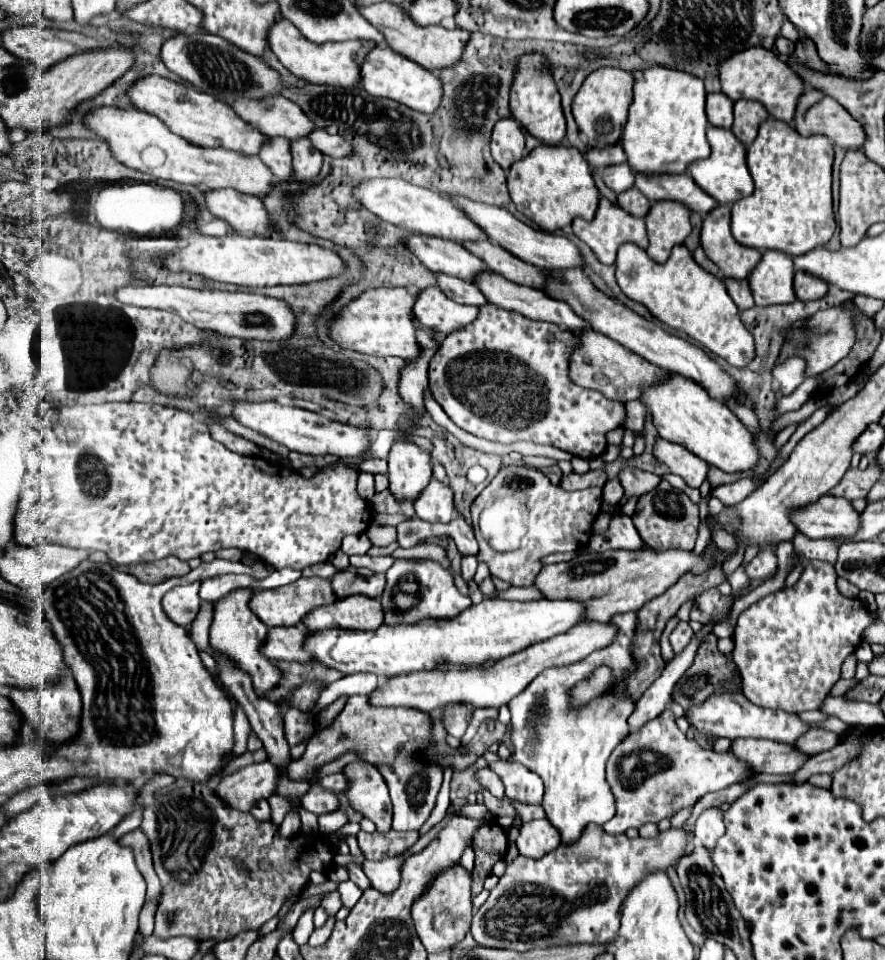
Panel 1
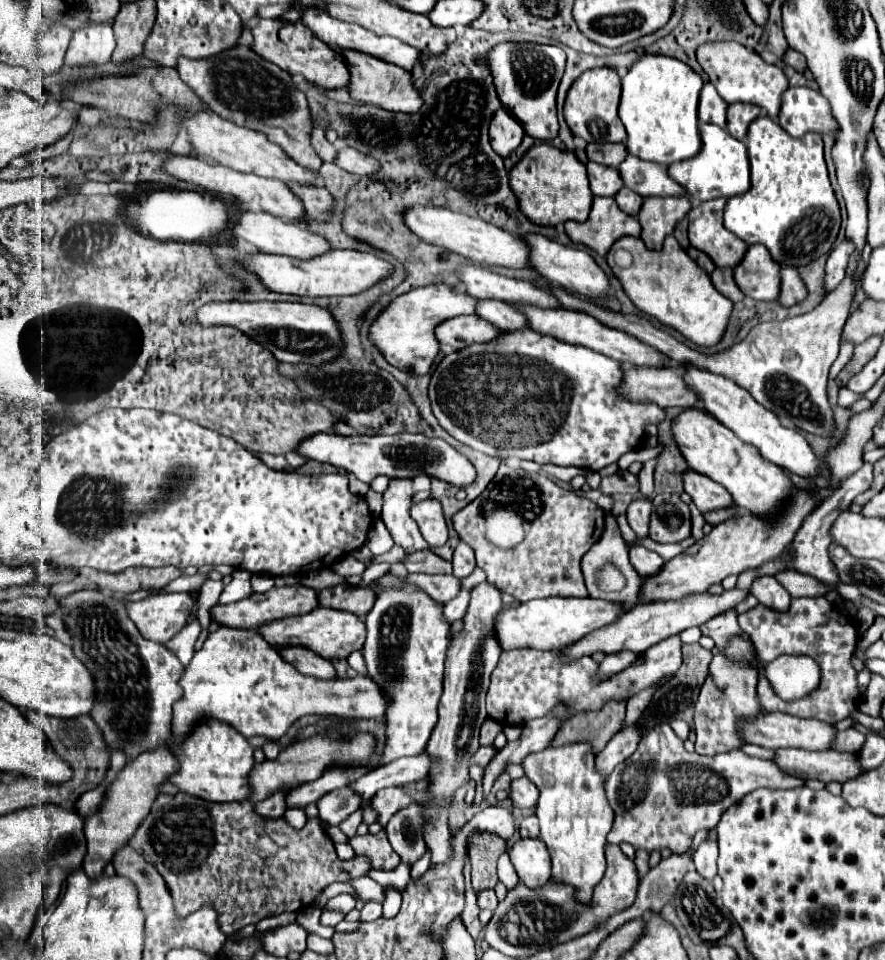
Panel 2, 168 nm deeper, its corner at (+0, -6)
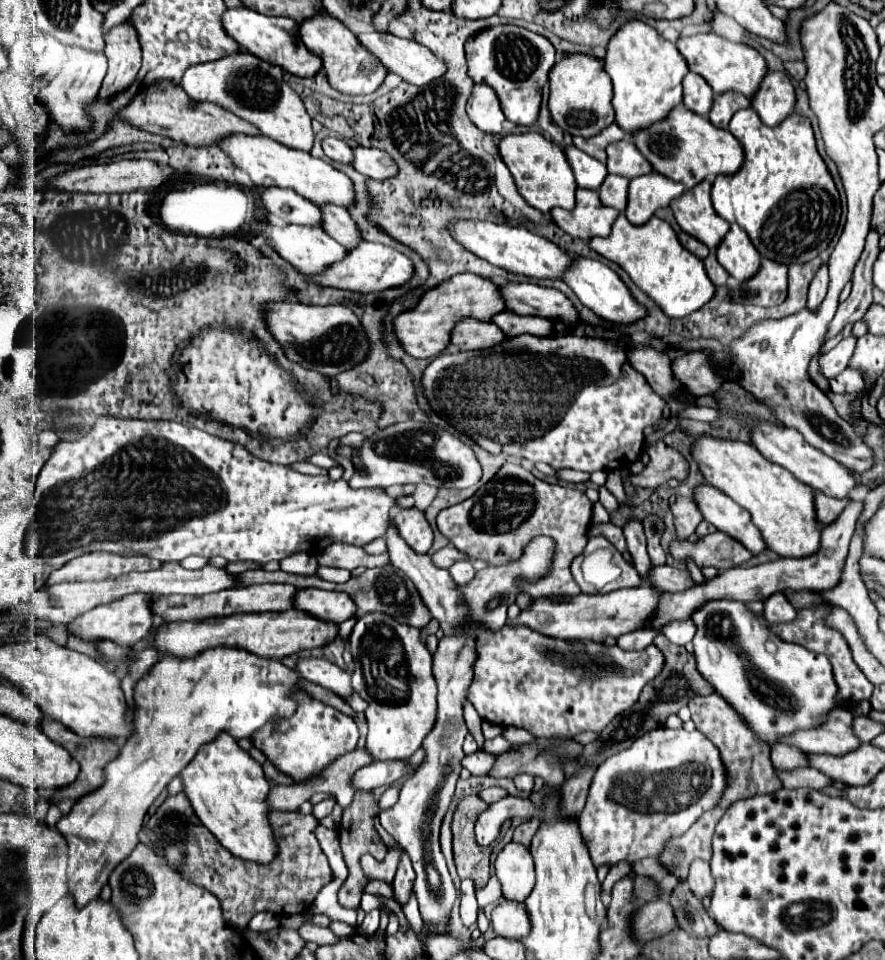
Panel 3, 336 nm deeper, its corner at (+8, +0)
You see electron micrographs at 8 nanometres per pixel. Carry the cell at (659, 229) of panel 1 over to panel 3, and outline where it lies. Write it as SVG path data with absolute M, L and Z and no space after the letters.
M649 173L629 183L629 203L625 209L627 219L633 225L647 223L657 209L669 207L673 199L681 197L685 187L661 173Z

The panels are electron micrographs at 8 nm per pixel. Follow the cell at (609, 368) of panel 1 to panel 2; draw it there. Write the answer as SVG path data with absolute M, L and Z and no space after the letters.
M621 365L625 375L619 387L621 395L637 403L657 403L659 407L693 407L699 395L685 383L685 367L667 367L667 369L639 369Z

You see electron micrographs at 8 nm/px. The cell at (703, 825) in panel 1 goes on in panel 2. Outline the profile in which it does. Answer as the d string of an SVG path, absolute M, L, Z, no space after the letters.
M707 839L699 845L699 849L695 851L695 871L705 877L705 879L713 879L717 875L717 843L709 843Z

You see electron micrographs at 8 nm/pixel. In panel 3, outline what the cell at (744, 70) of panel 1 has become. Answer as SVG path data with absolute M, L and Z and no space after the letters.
M697 33L691 37L679 37L677 39L677 49L681 51L681 55L685 57L689 69L697 75L701 75L713 89L715 95L721 95L725 91L737 91L743 93L745 97L753 97L753 93L757 93L763 77L767 75L767 63L765 59L749 45L745 43L733 43L727 41L715 33Z

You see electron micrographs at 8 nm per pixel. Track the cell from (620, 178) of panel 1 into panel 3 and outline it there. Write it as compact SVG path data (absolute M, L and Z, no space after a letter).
M573 145L565 147L565 155L575 173L575 181L579 187L585 187L585 189L601 187L601 181L605 181L605 177L607 177L607 167L601 161L589 157L587 153L581 153Z

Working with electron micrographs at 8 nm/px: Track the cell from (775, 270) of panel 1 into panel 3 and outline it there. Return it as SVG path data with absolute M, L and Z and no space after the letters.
M731 225L727 237L717 247L717 259L737 281L749 281L749 277L761 269L759 253L753 249L753 243L737 225Z

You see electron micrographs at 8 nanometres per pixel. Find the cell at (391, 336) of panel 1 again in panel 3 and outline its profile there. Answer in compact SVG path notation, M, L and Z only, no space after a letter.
M461 273L425 291L413 309L405 309L399 315L395 315L393 319L395 337L407 355L417 359L429 359L439 355L445 349L455 321L463 317L475 317L477 321L491 321L491 317L501 313L503 309L505 303L501 299L499 287L491 279L473 273Z

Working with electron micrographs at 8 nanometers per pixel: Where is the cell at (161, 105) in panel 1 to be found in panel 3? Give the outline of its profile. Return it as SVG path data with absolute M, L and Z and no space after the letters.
M229 135L223 137L219 143L219 149L227 153L227 157L233 161L233 165L245 173L249 173L251 181L255 185L275 185L275 187L291 187L305 199L321 205L321 203L335 203L335 205L351 205L353 201L353 183L351 179L333 169L329 163L315 159L309 153L287 149L285 145L267 139L267 137L253 137L253 135Z

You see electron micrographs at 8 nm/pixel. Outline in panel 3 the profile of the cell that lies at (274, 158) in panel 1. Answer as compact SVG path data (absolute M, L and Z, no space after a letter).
M317 205L321 209L323 215L323 223L321 227L341 245L345 245L347 249L353 249L361 237L359 237L359 229L355 227L353 219L349 217L347 209L341 209L339 205Z

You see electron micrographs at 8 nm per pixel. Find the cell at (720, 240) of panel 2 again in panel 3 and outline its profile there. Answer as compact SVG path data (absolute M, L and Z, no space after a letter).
M707 177L695 189L675 199L671 209L679 227L713 251L729 233L729 223L721 221L711 205L711 185L713 177Z

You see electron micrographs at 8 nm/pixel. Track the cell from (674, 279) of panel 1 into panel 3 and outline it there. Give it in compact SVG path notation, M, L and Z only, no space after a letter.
M621 213L613 223L609 237L593 237L589 247L603 255L609 261L615 261L631 281L651 299L655 301L667 317L681 319L703 305L707 305L715 297L715 285L709 281L703 261L689 253L677 239L671 225L659 217L651 217L645 225L631 225Z

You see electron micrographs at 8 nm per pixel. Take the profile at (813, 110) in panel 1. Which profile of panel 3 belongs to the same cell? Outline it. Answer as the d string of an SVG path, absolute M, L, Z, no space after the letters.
M769 71L753 97L753 109L759 113L761 121L767 127L777 127L785 121L797 103L795 89L787 77L787 73Z

